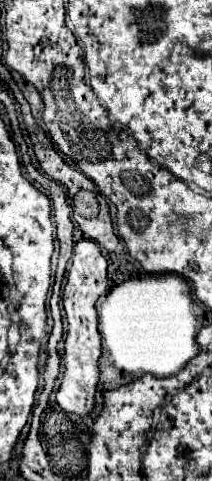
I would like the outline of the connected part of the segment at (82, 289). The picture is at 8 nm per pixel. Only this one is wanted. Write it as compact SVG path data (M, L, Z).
M80 239L74 247L72 263L66 277L64 287L64 311L68 319L68 333L64 339L64 355L62 355L62 383L56 393L56 401L66 413L76 413L86 417L96 403L96 387L98 387L98 359L102 355L102 341L96 327L96 299L106 291L106 259L102 257L100 247L90 239Z

